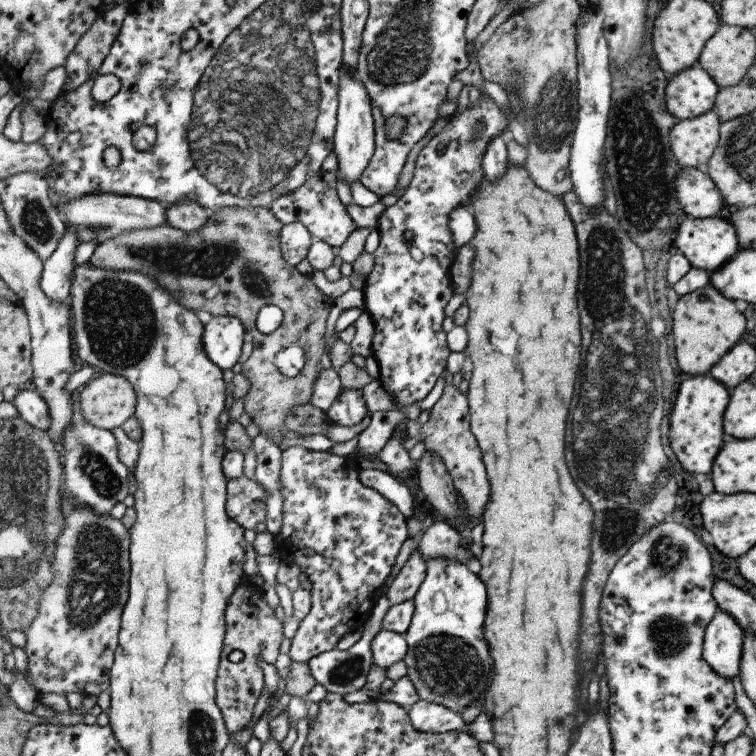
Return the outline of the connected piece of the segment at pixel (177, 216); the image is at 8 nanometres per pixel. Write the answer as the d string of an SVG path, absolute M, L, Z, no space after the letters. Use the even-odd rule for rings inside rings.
M181 201L166 210L168 224L185 232L198 231L209 223L210 211L199 203Z

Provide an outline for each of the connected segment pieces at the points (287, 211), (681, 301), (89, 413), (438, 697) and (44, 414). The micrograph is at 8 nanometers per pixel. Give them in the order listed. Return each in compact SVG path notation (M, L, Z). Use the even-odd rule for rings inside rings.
M322 171L321 174L310 178L297 191L279 197L272 204L271 210L284 225L301 221L312 232L315 240L319 239L339 248L351 236L357 224L349 214L348 208L339 200L337 179L337 172Z
M709 284L680 296L672 311L675 360L679 370L689 376L707 375L713 364L745 335L742 313L737 311L731 299L725 298Z
M103 373L79 389L77 399L84 417L95 426L113 430L136 414L138 393L123 375Z
M438 558L427 562L425 582L414 598L416 609L412 625L405 634L410 648L404 658L407 676L413 682L421 699L463 714L469 706L475 705L477 700L483 698L485 690L489 688L487 682L491 680L493 672L493 658L489 652L489 644L485 642L485 616L489 606L487 588L479 578L479 572L473 573L461 561Z
M37 389L21 390L13 404L21 418L38 429L49 432L52 423L50 408Z

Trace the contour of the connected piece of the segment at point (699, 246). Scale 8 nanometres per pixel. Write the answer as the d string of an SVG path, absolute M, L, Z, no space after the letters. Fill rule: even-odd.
M725 215L702 219L687 216L679 224L673 240L675 240L673 250L681 253L689 261L691 267L703 269L709 273L716 271L739 250L734 228Z

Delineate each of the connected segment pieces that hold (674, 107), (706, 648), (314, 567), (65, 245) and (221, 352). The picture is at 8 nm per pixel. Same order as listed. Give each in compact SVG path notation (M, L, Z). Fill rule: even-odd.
M695 64L667 80L664 88L665 108L679 120L702 115L714 108L718 90L714 80Z
M721 610L707 623L702 642L702 657L719 676L738 676L744 632L734 618Z
M293 447L282 454L282 479L280 483L283 496L285 497L284 523L281 527L281 532L279 532L277 537L274 537L276 556L281 562L287 563L288 565L299 565L302 572L306 574L308 580L312 584L312 609L309 611L309 614L300 621L299 628L291 639L292 643L289 650L289 657L293 662L309 663L310 660L314 659L316 656L336 649L339 640L341 640L345 634L357 632L357 630L361 631L365 628L365 624L371 620L371 614L373 614L375 604L377 604L379 598L381 598L385 580L387 580L387 576L391 574L391 568L397 564L399 550L401 550L401 546L405 544L405 540L410 538L409 530L407 530L406 516L399 510L398 505L396 505L394 501L383 496L378 490L365 486L365 484L359 480L360 469L354 458L349 456L336 456L327 451L312 451L306 447Z
M70 225L67 226L67 233L58 250L44 263L41 286L51 300L69 304L72 293L71 276L76 274L75 251L81 241L78 233L74 233Z
M212 317L205 325L203 340L207 356L223 370L231 370L242 359L247 330L240 318Z

